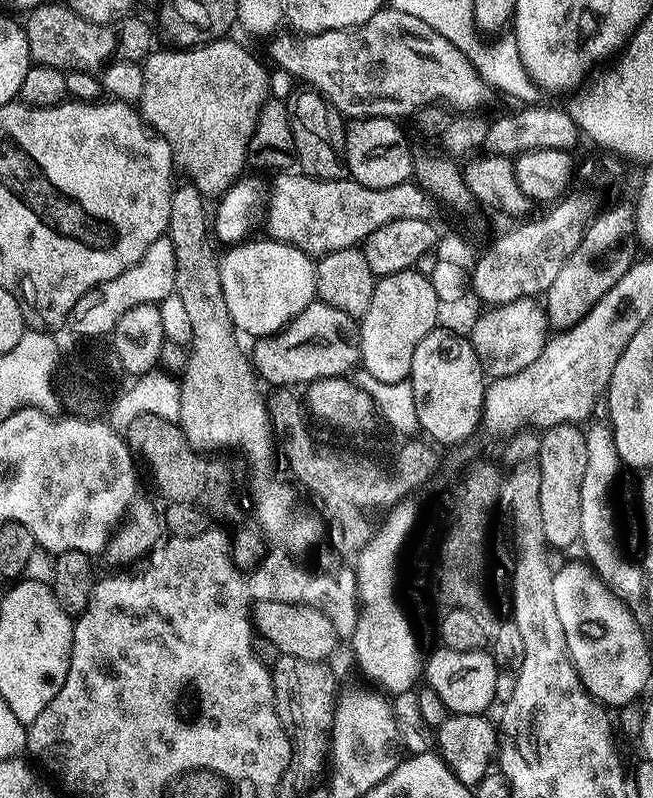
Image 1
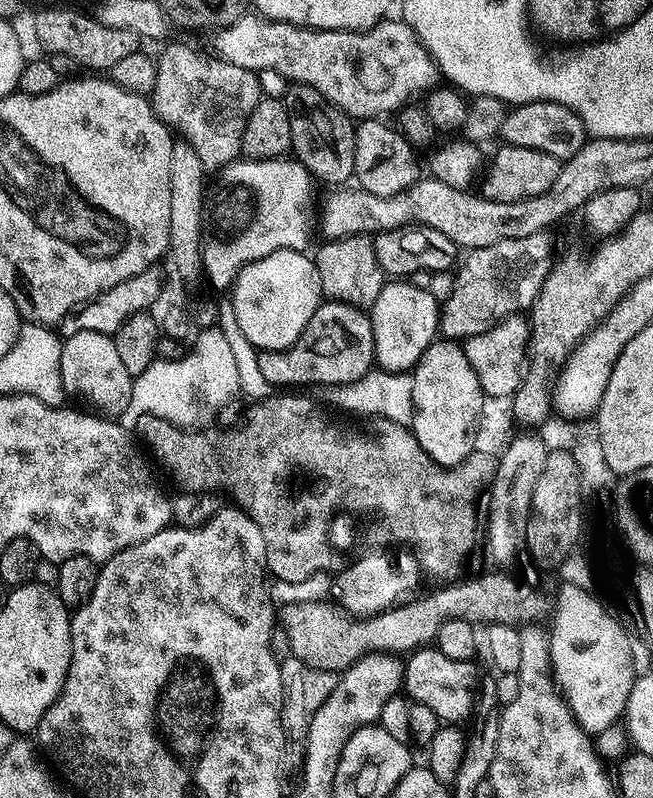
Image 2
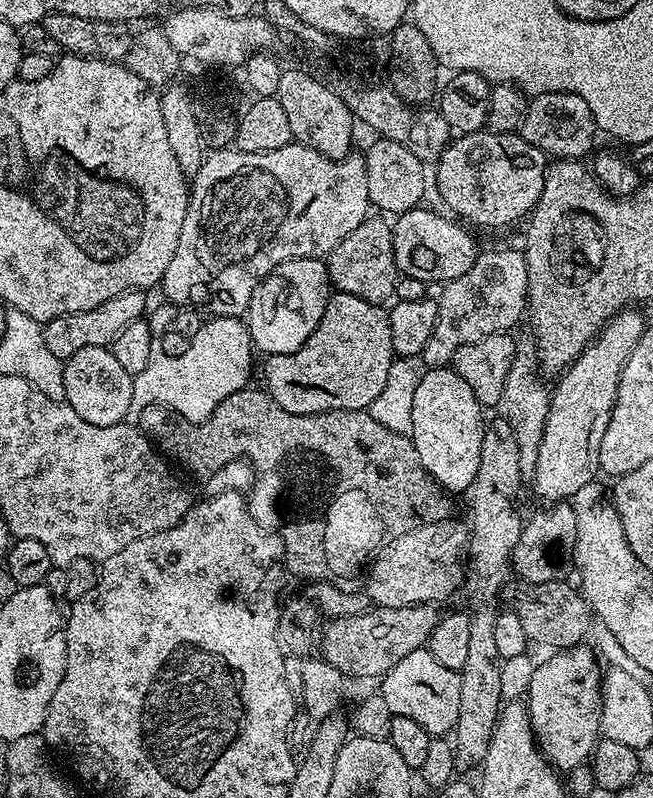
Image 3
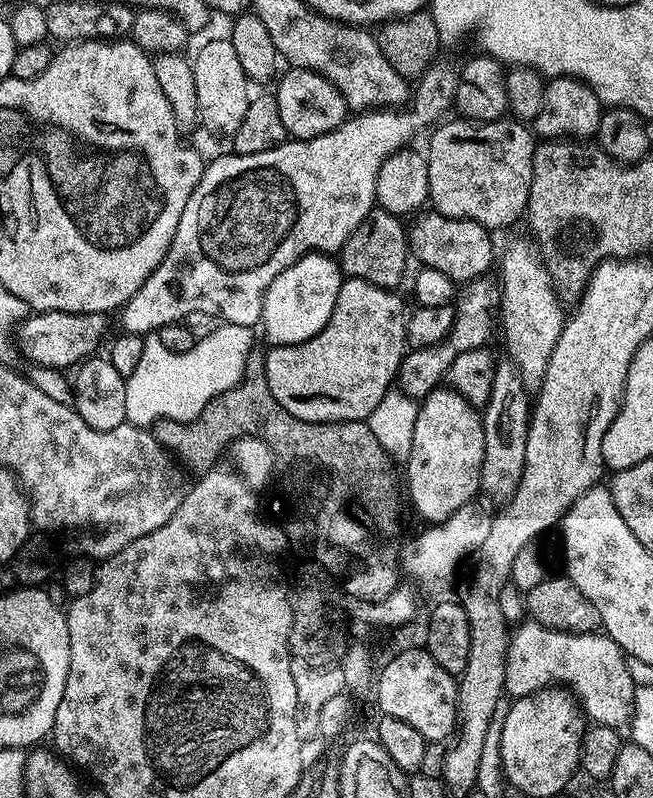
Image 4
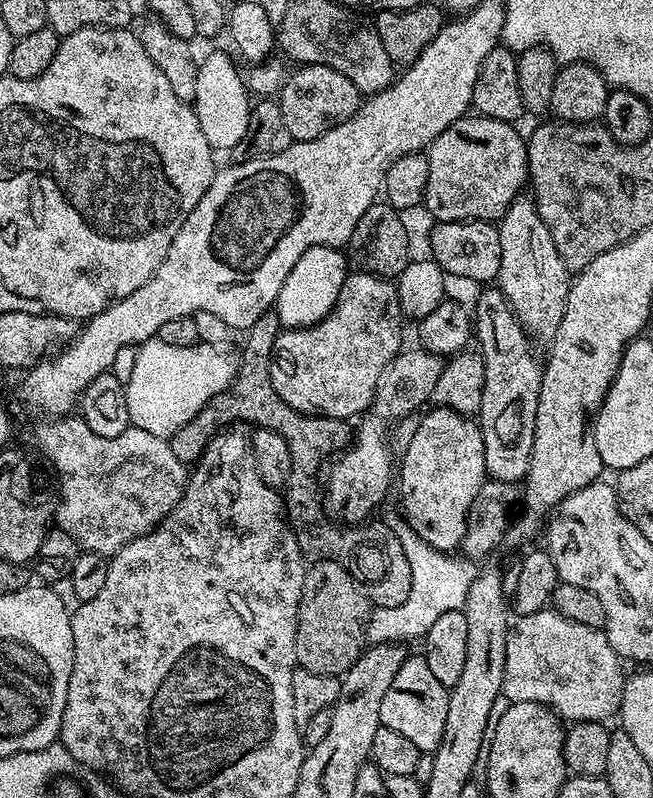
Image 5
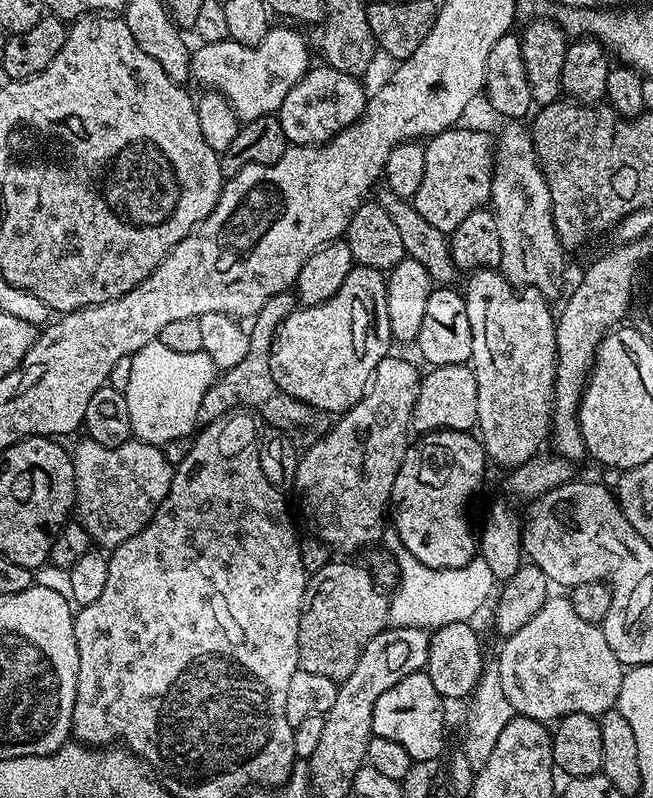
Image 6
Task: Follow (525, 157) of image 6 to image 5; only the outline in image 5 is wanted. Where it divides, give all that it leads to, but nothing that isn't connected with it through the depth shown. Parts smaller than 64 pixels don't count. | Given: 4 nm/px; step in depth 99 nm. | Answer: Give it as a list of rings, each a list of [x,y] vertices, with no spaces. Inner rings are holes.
[[[516,199],[498,221],[502,242],[498,287],[508,299],[508,307],[524,327],[529,340],[547,346],[551,344],[554,334],[558,334],[558,326],[566,310],[570,270],[562,262],[554,246],[554,238],[550,238],[550,230],[546,230],[546,222],[542,222],[538,214],[535,199],[524,199]]]

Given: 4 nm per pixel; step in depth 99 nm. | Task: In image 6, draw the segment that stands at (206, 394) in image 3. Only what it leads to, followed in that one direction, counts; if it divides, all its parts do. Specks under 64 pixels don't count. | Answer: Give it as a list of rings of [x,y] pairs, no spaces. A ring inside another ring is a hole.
[[[159,342],[142,346],[131,358],[130,386],[126,386],[123,393],[126,406],[130,406],[132,436],[157,446],[191,437],[198,424],[196,415],[202,398],[218,375],[215,362],[205,351],[178,354]]]

